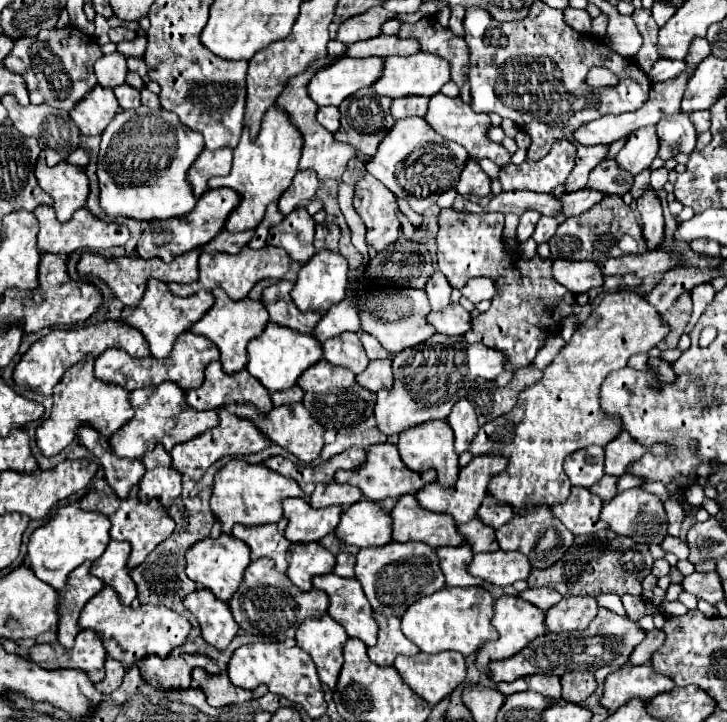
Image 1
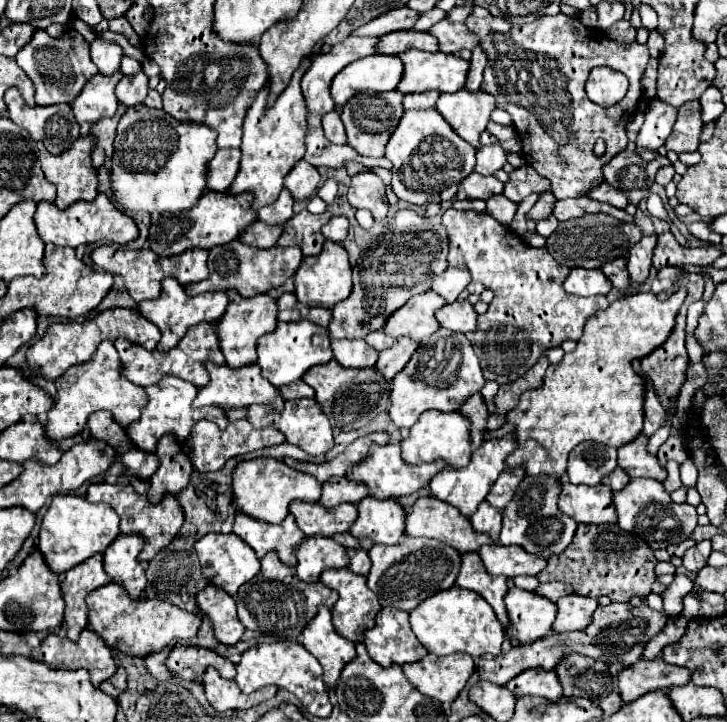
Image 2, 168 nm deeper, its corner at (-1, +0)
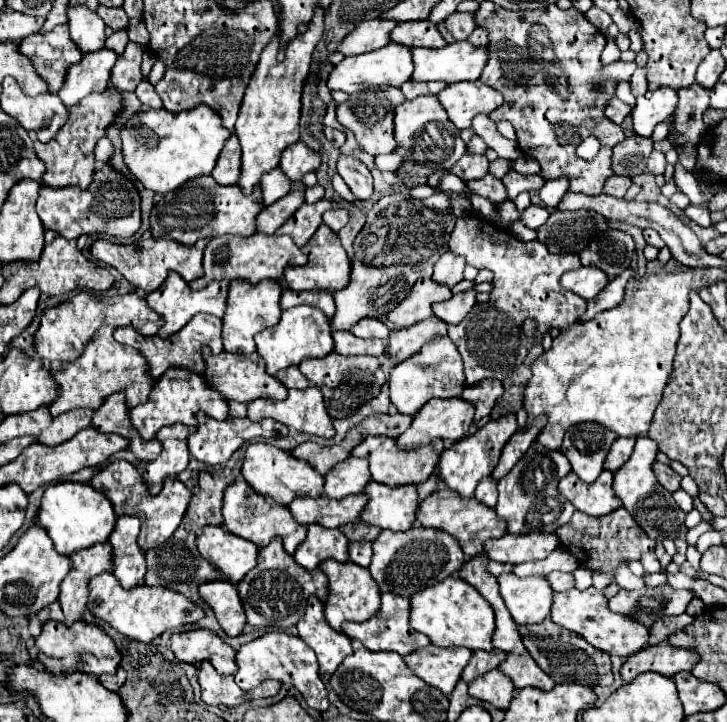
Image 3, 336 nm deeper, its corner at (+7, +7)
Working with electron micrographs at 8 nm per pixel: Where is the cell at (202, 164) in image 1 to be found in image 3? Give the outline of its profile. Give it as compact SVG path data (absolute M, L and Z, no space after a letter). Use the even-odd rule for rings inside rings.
M232 135L224 143L224 149L220 151L212 177L220 185L234 185L238 181L238 173L240 173L240 143L238 143L238 137Z

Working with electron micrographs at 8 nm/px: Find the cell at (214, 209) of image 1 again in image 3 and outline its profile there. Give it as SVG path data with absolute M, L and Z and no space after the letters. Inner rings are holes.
M210 175L196 177L182 185L176 191L162 195L152 209L150 215L150 233L152 237L170 237L182 245L194 245L198 239L212 239L218 235L238 235L250 237L254 227L254 217L262 211L262 195L260 187L254 187L250 195L242 195L238 185L218 185Z

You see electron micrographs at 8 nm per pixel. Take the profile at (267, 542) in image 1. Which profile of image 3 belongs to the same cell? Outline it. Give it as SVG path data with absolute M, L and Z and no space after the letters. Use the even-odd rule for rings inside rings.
M238 481L238 483L232 483L226 493L224 493L224 507L222 507L222 515L224 515L224 527L238 535L238 537L244 537L252 543L256 543L258 547L264 547L268 545L274 537L282 537L284 541L284 549L286 553L294 553L296 547L304 541L306 537L306 525L300 525L294 521L292 513L288 511L288 507L284 505L278 505L270 499L264 499L260 495L256 495L246 481Z

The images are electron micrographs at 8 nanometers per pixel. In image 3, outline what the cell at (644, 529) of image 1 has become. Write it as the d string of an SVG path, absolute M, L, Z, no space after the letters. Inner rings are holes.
M638 437L634 446L632 457L614 473L614 493L622 501L622 507L638 521L638 525L644 529L648 537L654 541L664 541L664 539L686 539L686 525L684 517L686 513L674 503L670 491L662 489L658 485L654 473L652 473L652 463L656 459L656 451L659 446L650 437Z

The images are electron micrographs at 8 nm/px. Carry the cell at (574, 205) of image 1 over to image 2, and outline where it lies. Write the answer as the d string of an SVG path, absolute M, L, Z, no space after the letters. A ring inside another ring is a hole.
M608 182L600 184L598 188L594 188L588 196L598 200L598 202L608 202L608 204L612 204L616 208L626 208L628 206L628 196L622 190L618 190L612 184L608 184Z

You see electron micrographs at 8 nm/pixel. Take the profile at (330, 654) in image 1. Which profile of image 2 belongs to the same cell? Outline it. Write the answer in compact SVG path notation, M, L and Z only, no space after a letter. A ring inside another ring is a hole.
M318 608L318 616L302 632L304 648L318 658L324 668L324 682L334 686L342 668L356 658L354 644L334 632L330 608Z

